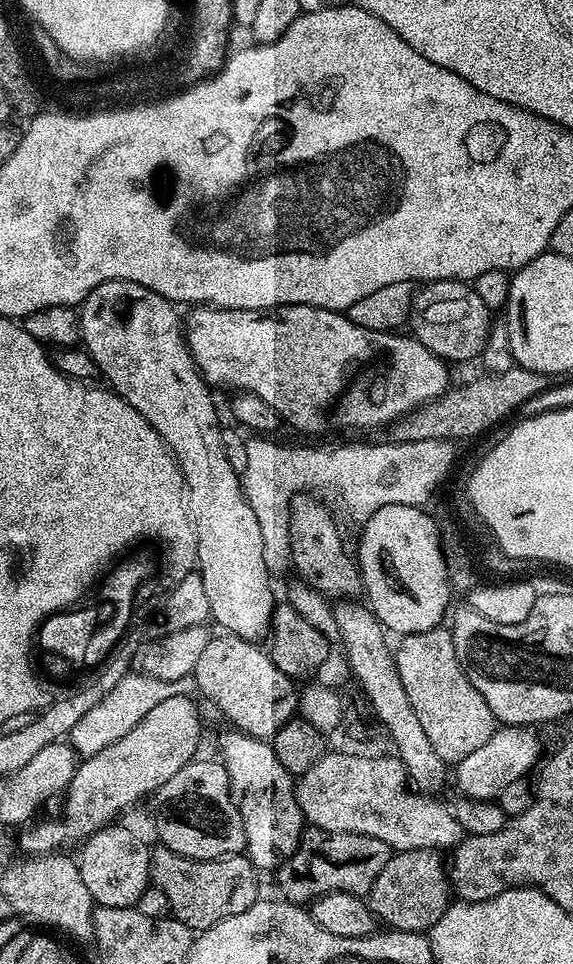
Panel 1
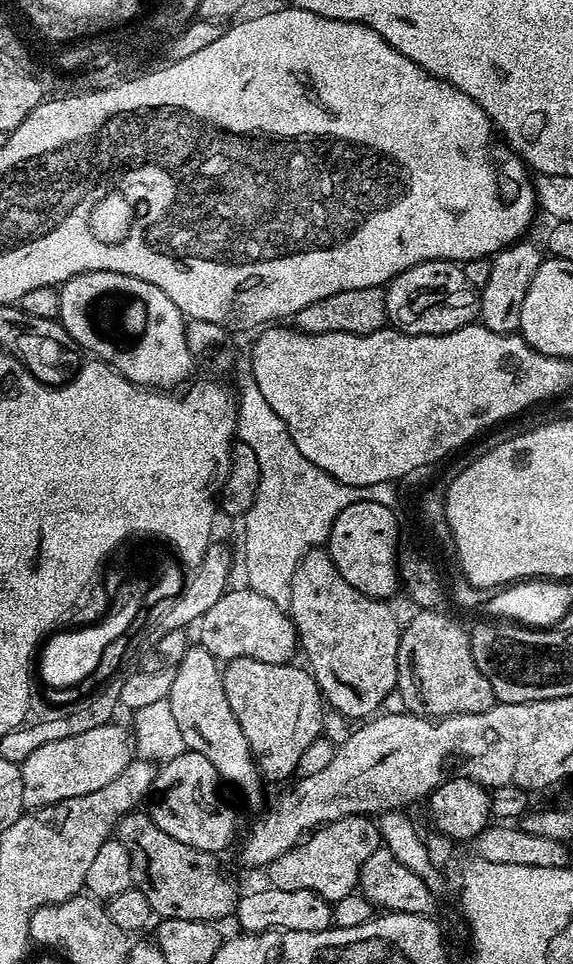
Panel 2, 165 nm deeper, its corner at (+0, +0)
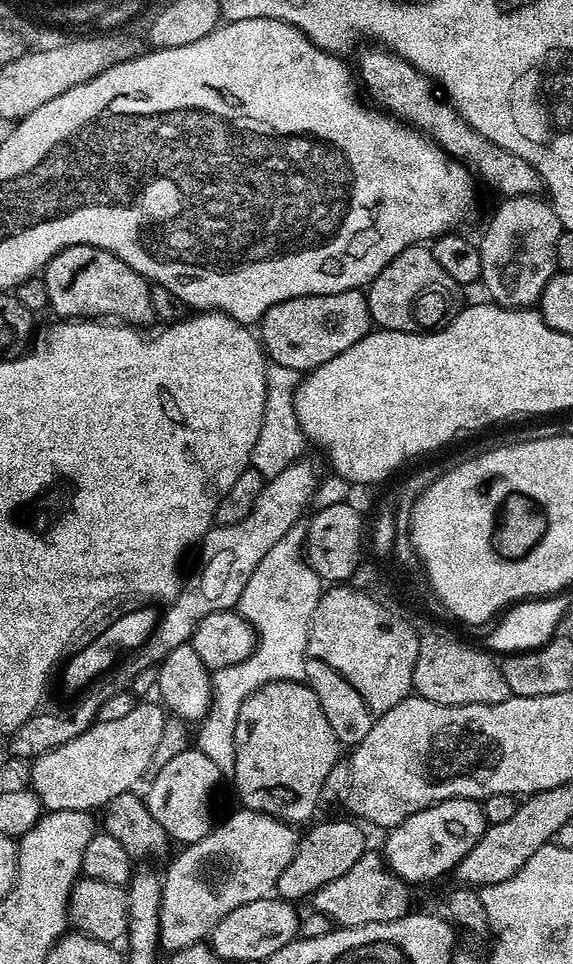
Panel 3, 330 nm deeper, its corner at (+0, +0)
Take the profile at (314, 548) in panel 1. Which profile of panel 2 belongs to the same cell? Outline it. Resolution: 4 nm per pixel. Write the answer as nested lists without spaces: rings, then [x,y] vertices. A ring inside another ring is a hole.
[[[313,546],[305,551],[290,582],[290,602],[286,611],[296,627],[302,656],[304,652],[305,658],[308,659],[307,667],[316,677],[316,683],[320,685],[320,695],[333,713],[349,716],[350,719],[356,720],[355,722],[379,713],[385,707],[384,699],[396,692],[398,642],[402,624],[401,621],[396,621],[395,614],[387,608],[388,606],[385,601],[376,600],[354,590],[354,586],[350,586],[350,582],[346,582],[342,574],[338,574],[338,566],[334,566],[327,551],[320,546]],[[336,676],[340,676],[344,684],[352,684],[352,688],[356,688],[356,704],[336,704]]]

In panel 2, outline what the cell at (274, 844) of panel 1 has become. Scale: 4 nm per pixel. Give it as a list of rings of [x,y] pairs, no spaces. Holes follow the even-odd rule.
[[[199,642],[193,643],[186,654],[182,654],[182,662],[174,670],[174,682],[167,700],[170,702],[170,711],[178,721],[178,731],[182,733],[185,749],[202,754],[202,758],[214,766],[225,785],[233,784],[250,807],[259,809],[265,803],[263,788],[266,787],[260,767],[252,757],[246,734],[242,734],[242,726],[238,726],[238,718],[234,718],[234,710],[230,710],[221,665],[216,656]]]

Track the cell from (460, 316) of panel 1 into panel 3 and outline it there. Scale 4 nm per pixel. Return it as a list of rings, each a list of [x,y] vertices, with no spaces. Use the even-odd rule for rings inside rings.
[[[423,243],[402,250],[366,288],[373,325],[390,332],[430,332],[447,324],[461,307],[460,292]]]

